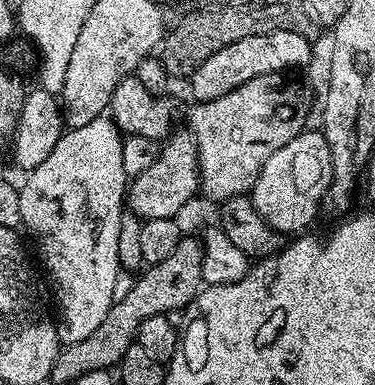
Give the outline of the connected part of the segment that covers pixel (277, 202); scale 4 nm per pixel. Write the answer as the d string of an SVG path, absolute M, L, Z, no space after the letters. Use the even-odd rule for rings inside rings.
M306 130L299 133L295 138L291 138L291 142L287 142L287 146L283 146L279 150L275 150L275 154L271 154L271 158L267 158L267 162L263 162L263 170L259 174L259 178L253 183L253 191L251 193L251 199L253 202L254 210L260 214L269 224L272 226L275 232L282 234L301 234L306 231L305 228L313 219L317 216L317 208L319 212L319 205L325 199L325 191L329 189L329 183L333 181L333 167L331 166L331 150L327 146L324 135L320 131L312 132L312 130Z

